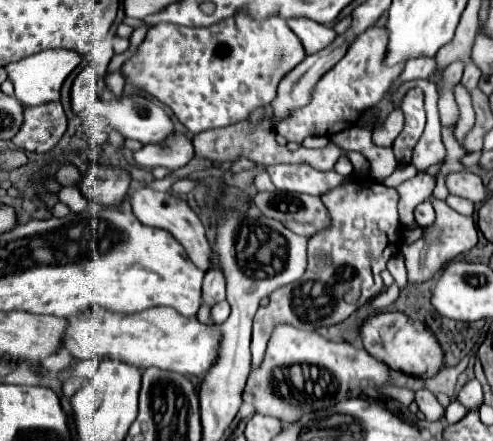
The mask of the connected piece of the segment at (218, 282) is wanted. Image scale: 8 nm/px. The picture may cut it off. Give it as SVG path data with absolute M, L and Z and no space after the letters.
M211 249L209 253L209 269L207 269L207 275L203 279L203 303L201 303L201 309L197 313L199 321L201 323L211 323L209 319L209 311L215 303L223 301L225 299L225 275L223 275L223 269L219 265L219 255L215 249Z

